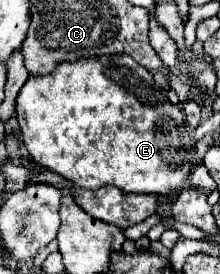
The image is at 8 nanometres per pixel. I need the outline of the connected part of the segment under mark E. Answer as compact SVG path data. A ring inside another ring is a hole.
M111 54L111 56L105 56L105 58L87 58L87 60L77 60L77 62L61 62L55 68L55 72L49 74L49 76L43 76L43 78L33 78L31 76L25 82L25 86L21 88L19 96L17 96L17 120L19 120L19 126L21 126L23 146L31 154L33 162L37 166L53 170L55 174L61 174L63 178L67 178L75 186L81 186L81 188L87 188L87 190L99 190L107 184L113 184L127 194L143 192L143 194L169 196L169 194L177 194L181 188L185 188L185 182L187 182L189 174L195 168L195 128L191 128L187 124L183 108L179 104L173 104L167 98L167 90L161 88L155 82L155 78L149 70L145 70L131 56L125 56L125 54Z

